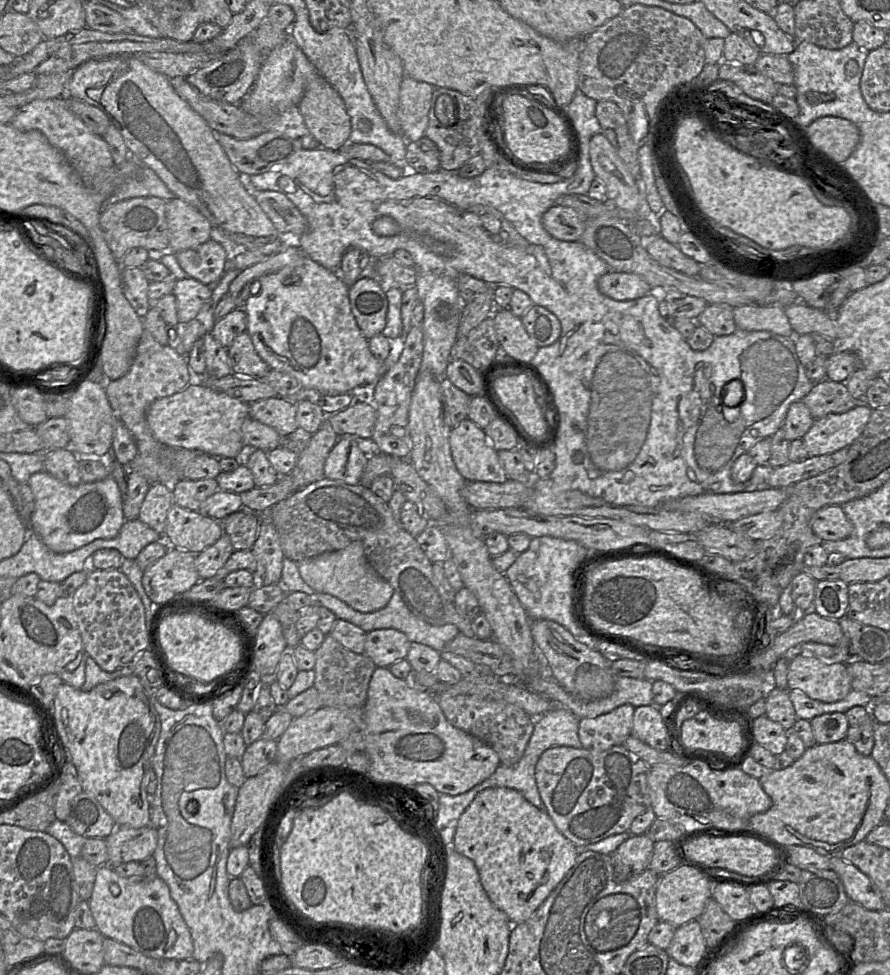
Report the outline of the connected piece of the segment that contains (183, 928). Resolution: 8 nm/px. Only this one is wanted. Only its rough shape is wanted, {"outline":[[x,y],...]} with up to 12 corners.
{"outline":[[97,868],[96,929],[152,958],[193,941],[157,875]]}

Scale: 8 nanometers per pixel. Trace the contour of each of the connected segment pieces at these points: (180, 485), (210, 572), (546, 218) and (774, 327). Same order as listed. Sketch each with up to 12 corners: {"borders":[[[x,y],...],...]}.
{"borders":[[[216,479],[171,485],[173,504],[199,511],[219,489]],[[223,533],[195,555],[200,580],[214,577],[233,552]],[[553,205],[542,225],[558,240],[577,242],[586,219],[571,207]],[[742,305],[736,326],[784,337],[795,333],[785,307]]]}

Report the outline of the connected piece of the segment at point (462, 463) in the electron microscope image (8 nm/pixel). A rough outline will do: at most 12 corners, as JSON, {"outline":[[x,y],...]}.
{"outline":[[470,419],[450,432],[467,482],[508,476],[484,429]]}

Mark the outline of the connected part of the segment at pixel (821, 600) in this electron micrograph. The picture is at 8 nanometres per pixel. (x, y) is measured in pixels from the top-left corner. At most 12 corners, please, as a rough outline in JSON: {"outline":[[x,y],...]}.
{"outline":[[816,582],[813,607],[839,620],[848,608],[848,584]]}

